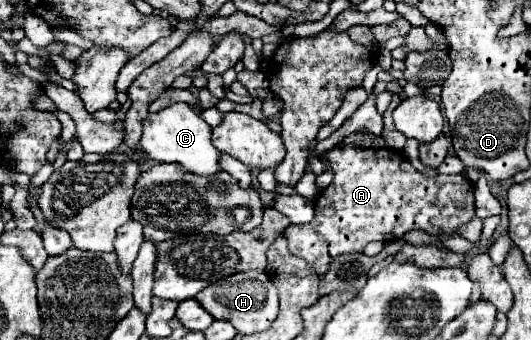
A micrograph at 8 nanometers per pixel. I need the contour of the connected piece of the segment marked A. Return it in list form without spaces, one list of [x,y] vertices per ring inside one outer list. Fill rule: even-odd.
[[[340,144],[324,152],[326,162],[334,172],[332,184],[320,192],[316,200],[316,216],[310,224],[288,226],[282,234],[288,240],[288,248],[294,256],[304,258],[320,276],[326,274],[328,264],[346,252],[362,252],[366,244],[380,240],[392,242],[410,230],[424,230],[432,236],[452,236],[454,230],[474,218],[474,184],[456,176],[426,176],[418,172],[402,152],[388,148],[356,148],[352,144]]]

